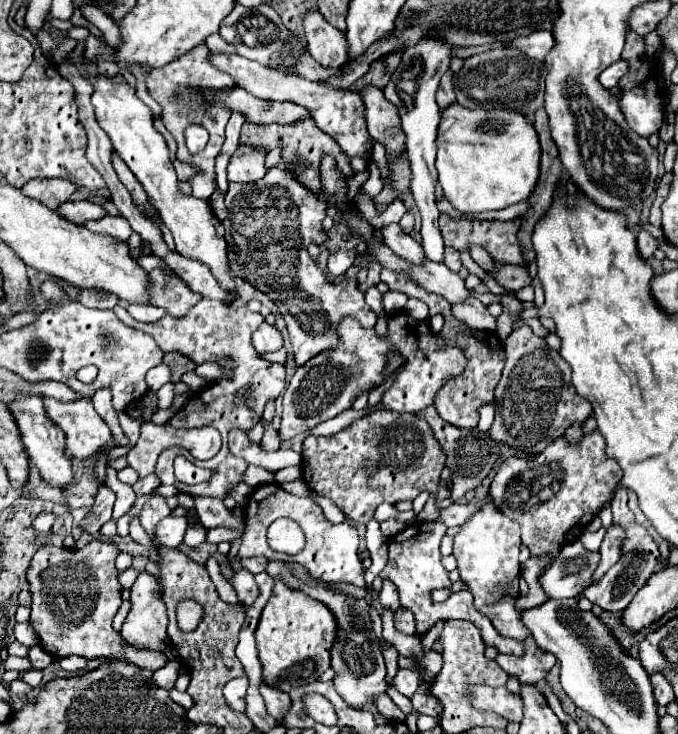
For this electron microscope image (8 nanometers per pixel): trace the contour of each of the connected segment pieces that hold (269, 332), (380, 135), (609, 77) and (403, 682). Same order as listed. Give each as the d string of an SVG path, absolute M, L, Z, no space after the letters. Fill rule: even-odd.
M261 323L257 327L257 331L253 331L253 347L259 351L259 353L267 353L267 351L277 351L283 347L283 337L281 333L269 325L269 323Z
M365 87L361 91L365 101L365 119L369 133L379 141L387 157L399 157L405 153L405 133L401 131L401 117L393 103L383 97L383 91L377 87Z
M621 59L621 61L613 63L611 67L607 67L607 69L603 71L603 75L599 77L599 83L601 83L605 89L611 89L611 87L615 87L617 81L627 73L627 69L629 69L629 65Z
M399 669L397 677L393 681L393 687L401 695L405 695L405 697L411 699L413 693L417 691L417 687L419 687L419 671L415 671L415 669Z

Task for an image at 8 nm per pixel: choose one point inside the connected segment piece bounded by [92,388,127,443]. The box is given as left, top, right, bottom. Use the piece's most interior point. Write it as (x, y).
(102, 401)

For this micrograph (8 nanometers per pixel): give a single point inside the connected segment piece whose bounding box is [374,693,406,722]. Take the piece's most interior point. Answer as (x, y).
(384, 704)

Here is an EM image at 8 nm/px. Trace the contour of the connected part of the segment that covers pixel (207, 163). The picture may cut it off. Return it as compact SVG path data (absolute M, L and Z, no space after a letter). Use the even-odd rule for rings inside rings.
M199 45L193 51L181 55L173 63L169 63L167 67L153 69L149 73L145 85L147 85L147 91L153 95L153 99L163 107L161 119L163 119L165 127L169 129L169 133L177 141L177 159L201 169L201 173L191 179L193 197L201 197L207 201L211 197L211 193L215 191L215 169L213 169L213 165L215 165L215 157L221 151L221 145L225 141L225 125L227 125L227 119L231 115L231 109L225 107L225 103L219 97L211 97L209 93L233 89L235 87L233 77L229 77L223 71L219 71L217 67L213 67L209 63L207 47ZM189 123L201 123L209 131L209 145L201 153L189 153L185 147L183 131Z

